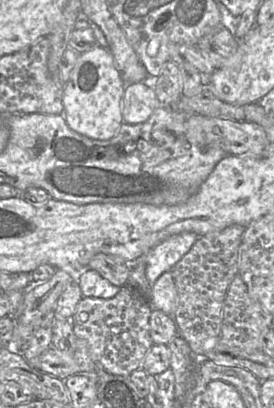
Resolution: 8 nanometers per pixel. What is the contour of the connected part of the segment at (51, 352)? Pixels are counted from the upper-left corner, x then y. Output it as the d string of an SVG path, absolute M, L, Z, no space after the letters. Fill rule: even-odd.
M129 283L122 286L113 298L83 296L71 317L77 338L74 352L67 354L50 347L27 362L30 366L62 380L78 373L97 372L98 369L104 369L113 375L129 376L141 368L154 345L150 336L151 311L149 301Z

